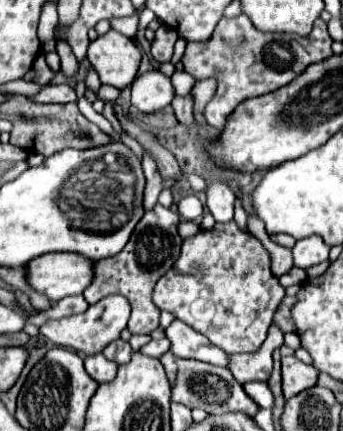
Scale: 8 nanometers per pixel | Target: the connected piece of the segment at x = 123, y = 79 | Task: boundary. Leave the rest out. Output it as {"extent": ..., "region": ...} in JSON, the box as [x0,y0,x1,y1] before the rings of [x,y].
{"extent":[89,30,141,90],"region":[[[109,30],[89,44],[89,62],[101,78],[101,84],[111,84],[123,90],[129,86],[139,70],[141,50],[135,40]]]}

